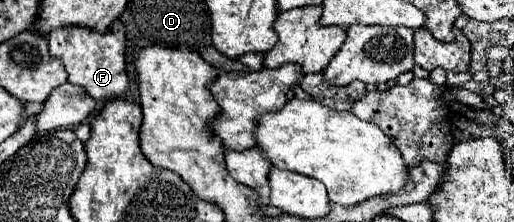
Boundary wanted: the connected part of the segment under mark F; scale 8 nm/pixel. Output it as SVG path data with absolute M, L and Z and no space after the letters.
M113 22L103 34L79 26L53 30L49 34L49 52L63 62L69 82L81 86L95 100L117 98L129 86L125 74L125 26L119 22Z

